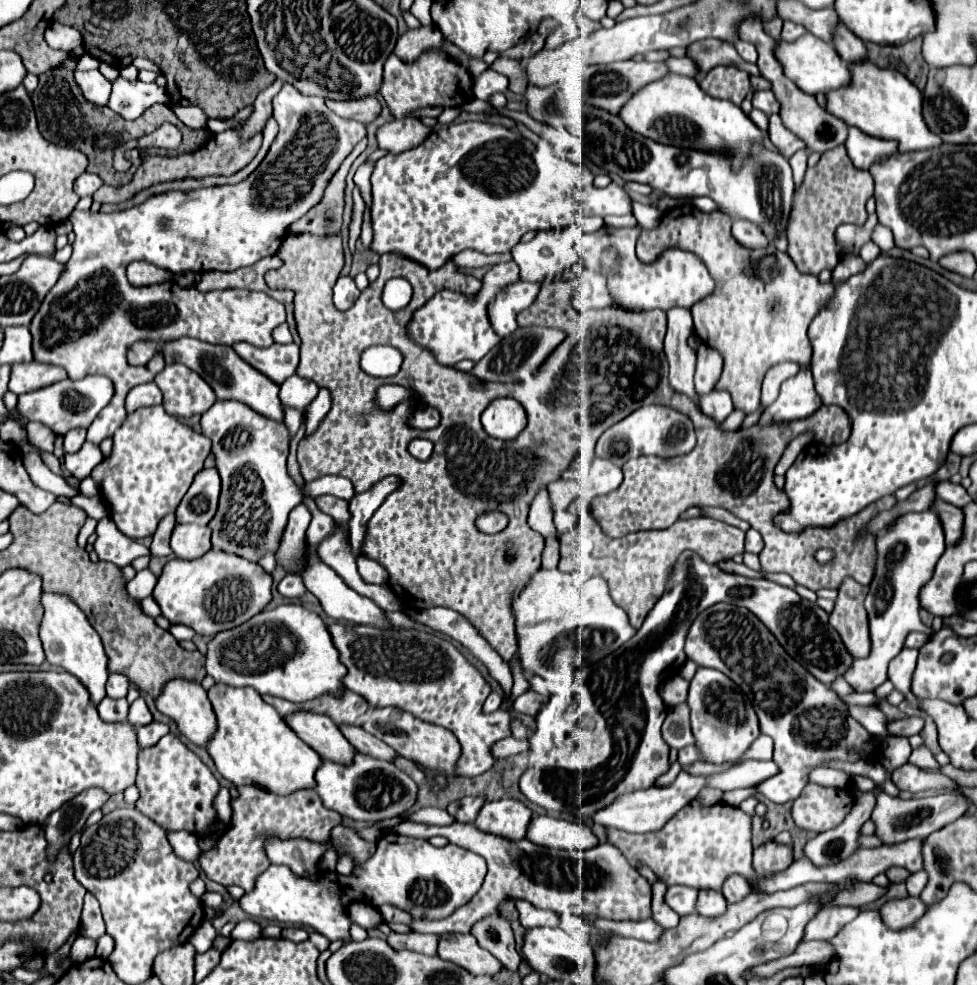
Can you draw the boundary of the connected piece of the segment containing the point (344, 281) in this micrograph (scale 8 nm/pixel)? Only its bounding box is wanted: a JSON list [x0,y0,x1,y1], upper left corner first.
[334,276,360,312]

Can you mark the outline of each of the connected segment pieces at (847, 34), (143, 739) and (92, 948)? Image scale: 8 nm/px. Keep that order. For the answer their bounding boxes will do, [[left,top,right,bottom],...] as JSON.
[[832,24,866,62],[138,722,168,748],[72,938,96,962]]

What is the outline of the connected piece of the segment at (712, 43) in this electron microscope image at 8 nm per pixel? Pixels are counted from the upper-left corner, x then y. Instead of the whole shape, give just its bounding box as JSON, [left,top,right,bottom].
[686,38,758,78]

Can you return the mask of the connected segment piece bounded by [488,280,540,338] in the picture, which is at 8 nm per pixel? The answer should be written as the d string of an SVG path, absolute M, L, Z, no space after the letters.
M518 280L516 284L510 284L510 286L502 288L500 294L496 294L496 298L492 300L492 304L488 308L488 316L492 322L492 330L500 338L512 334L518 328L516 314L522 312L524 308L528 308L536 300L538 290L540 290L538 284Z

